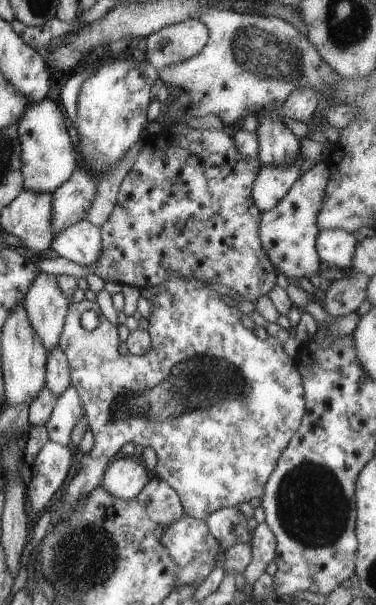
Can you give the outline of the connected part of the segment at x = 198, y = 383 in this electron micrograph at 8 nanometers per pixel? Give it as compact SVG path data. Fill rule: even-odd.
M174 276L154 287L158 294L151 299L151 312L147 317L149 321L149 334L151 335L151 350L144 355L132 355L131 353L122 355L119 352L118 328L104 314L93 301L86 299L81 302L72 302L69 305L68 313L65 317L65 324L59 339L59 348L64 352L69 363L71 386L78 392L81 399L85 416L89 423L89 429L94 434L94 447L85 454L82 460L82 470L72 478L72 482L66 490L66 494L61 501L56 503L57 512L52 517L51 525L55 525L61 519L66 519L67 514L73 509L73 506L88 492L95 490L100 485L100 479L107 468L109 462L120 455L120 450L128 442L134 445L140 445L145 448L152 448L156 451L158 464L154 474L165 482L168 482L181 499L184 511L190 517L206 521L214 512L225 507L250 503L253 498L261 498L264 495L266 482L270 474L274 471L277 461L280 459L282 452L288 447L293 435L301 426L302 418L305 414L305 389L303 379L297 370L295 359L290 358L282 343L270 337L267 340L260 340L254 335L254 332L244 328L242 324L241 312L226 296L210 290L208 284L197 278L186 278ZM94 310L98 314L100 324L95 330L88 332L84 330L81 324L81 317L84 312Z

